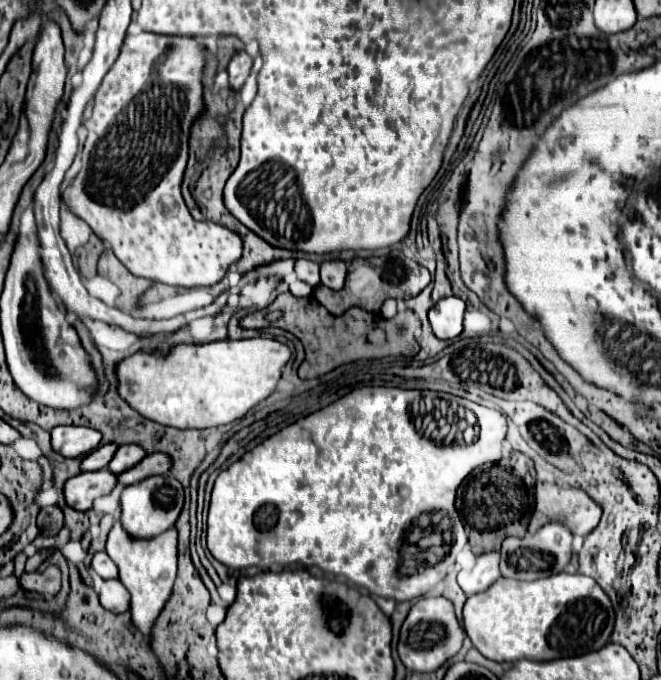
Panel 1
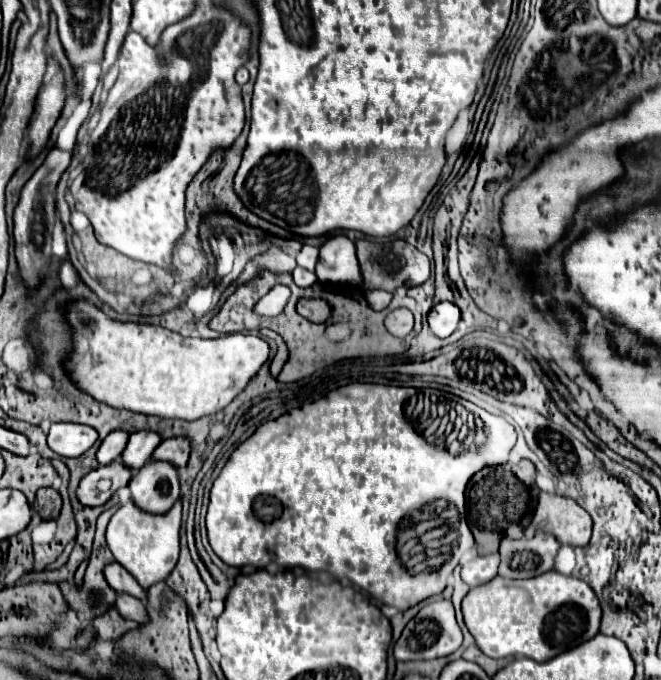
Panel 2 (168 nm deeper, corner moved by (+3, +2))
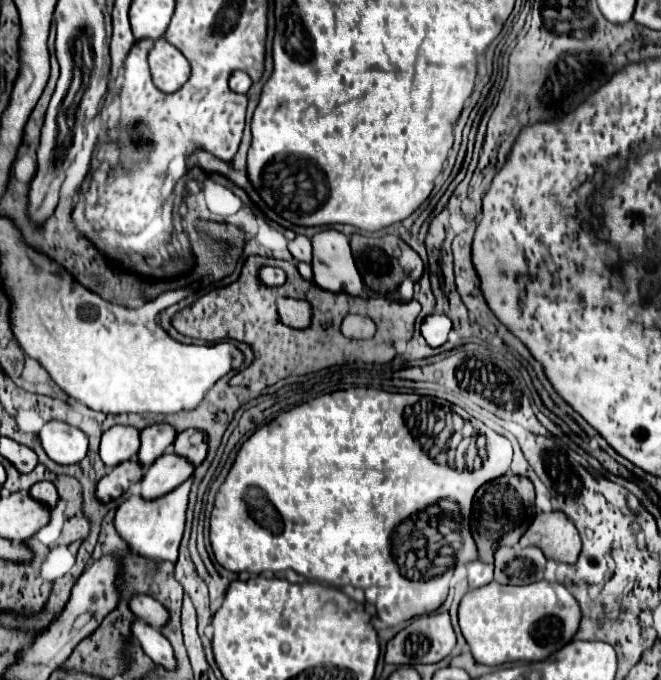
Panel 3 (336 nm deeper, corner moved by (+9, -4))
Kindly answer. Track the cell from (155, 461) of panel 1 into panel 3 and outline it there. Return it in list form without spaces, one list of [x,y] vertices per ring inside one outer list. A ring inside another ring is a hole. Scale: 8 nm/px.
[[[199,430],[179,432],[173,442],[173,452],[181,458],[187,458],[191,464],[199,466],[207,456],[207,436]]]

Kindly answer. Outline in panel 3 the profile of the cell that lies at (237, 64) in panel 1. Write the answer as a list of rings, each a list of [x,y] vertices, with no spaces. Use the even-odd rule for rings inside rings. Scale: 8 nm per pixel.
[[[233,72],[229,78],[229,88],[233,92],[241,92],[245,94],[251,88],[251,78],[245,72]]]

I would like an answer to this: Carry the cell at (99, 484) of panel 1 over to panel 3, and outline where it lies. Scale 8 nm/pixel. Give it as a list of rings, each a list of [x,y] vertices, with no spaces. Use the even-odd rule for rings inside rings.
[[[127,460],[117,464],[111,472],[107,472],[95,486],[95,498],[103,504],[119,498],[127,492],[127,488],[141,480],[141,466],[137,460]]]

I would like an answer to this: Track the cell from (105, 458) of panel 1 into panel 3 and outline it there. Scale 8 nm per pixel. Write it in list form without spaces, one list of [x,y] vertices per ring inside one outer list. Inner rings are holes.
[[[113,426],[101,438],[99,456],[107,470],[133,458],[139,448],[139,432],[129,426]]]

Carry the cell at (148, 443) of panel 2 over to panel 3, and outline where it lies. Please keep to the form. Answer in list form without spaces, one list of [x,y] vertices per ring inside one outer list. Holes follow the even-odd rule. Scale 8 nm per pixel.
[[[153,424],[141,430],[141,446],[137,452],[137,462],[143,468],[149,468],[153,460],[157,460],[161,454],[165,454],[171,448],[175,436],[177,432],[169,424]]]

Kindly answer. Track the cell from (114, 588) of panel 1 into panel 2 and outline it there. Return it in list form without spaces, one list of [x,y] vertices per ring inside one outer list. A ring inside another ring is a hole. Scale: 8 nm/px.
[[[117,594],[115,608],[127,620],[135,620],[137,624],[147,624],[149,622],[149,614],[147,614],[145,604],[141,600],[129,596],[129,594]]]

